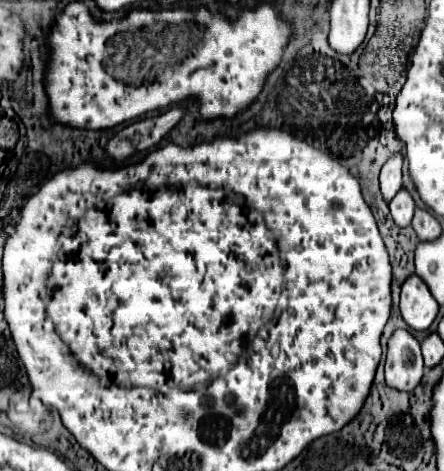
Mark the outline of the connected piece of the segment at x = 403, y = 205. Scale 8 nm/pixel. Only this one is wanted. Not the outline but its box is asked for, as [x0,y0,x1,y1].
[390,189,414,227]

